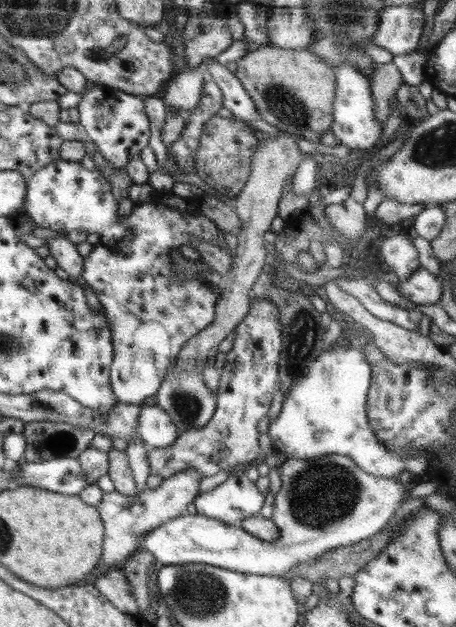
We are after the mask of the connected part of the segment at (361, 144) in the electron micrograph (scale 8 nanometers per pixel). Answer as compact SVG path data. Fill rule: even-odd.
M342 63L335 68L335 99L333 102L333 123L329 131L340 140L340 144L350 147L354 152L372 150L380 138L384 124L374 118L374 101L371 95L371 81L350 65Z

